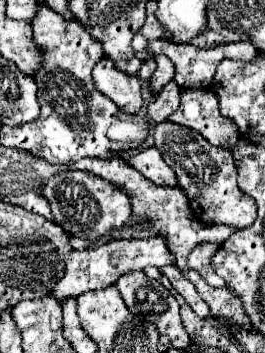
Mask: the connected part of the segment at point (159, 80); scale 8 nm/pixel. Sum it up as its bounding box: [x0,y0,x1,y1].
[148,55,174,97]

